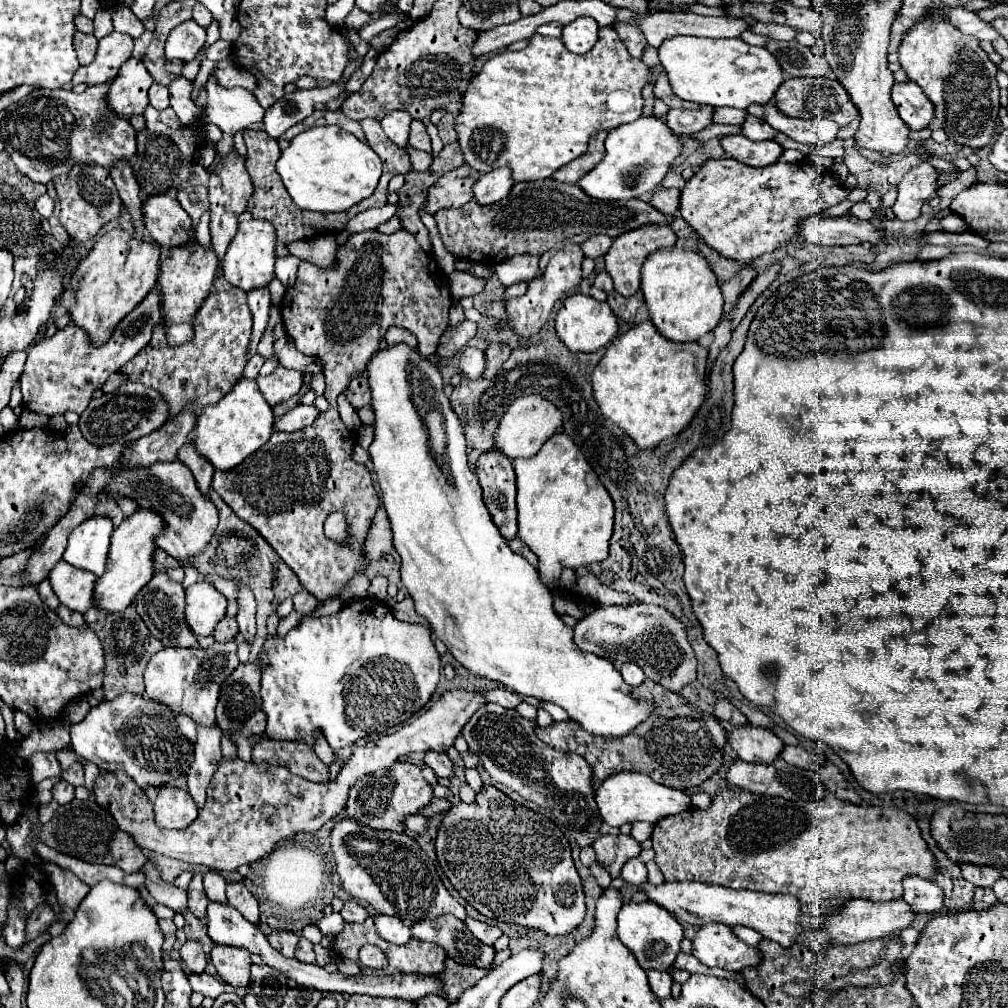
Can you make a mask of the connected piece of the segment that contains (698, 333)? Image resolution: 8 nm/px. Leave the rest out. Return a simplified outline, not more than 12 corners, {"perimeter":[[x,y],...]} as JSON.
{"perimeter":[[668,247],[642,267],[650,321],[698,341],[724,297],[700,251]]}

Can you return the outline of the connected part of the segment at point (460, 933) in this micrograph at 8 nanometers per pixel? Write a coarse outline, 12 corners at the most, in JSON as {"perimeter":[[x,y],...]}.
{"perimeter":[[450,915],[418,921],[412,937],[440,945],[458,963],[490,967],[482,945]]}

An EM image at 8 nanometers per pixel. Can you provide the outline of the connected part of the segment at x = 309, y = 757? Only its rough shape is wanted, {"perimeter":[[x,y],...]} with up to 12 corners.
{"perimeter":[[262,739],[254,763],[282,765],[308,781],[328,781],[328,765],[302,741]]}

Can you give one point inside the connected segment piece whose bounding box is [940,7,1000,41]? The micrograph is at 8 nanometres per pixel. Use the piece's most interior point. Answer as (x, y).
(966, 20)

